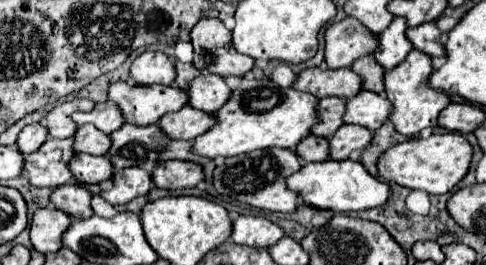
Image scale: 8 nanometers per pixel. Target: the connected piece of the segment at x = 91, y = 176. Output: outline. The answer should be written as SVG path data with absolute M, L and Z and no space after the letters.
M74 154L68 168L74 174L78 184L100 184L104 180L110 180L114 174L114 168L110 166L108 156Z

